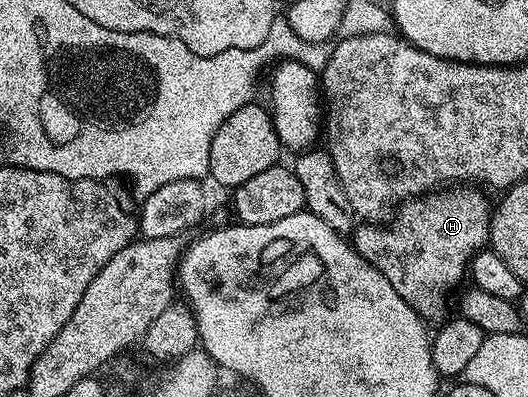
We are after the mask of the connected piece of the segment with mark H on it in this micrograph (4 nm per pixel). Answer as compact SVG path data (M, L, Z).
M453 184L424 196L410 198L396 207L395 217L388 224L361 224L351 235L353 249L384 276L387 284L391 284L391 288L395 288L395 292L407 300L407 304L422 320L446 317L445 297L449 290L466 281L469 262L488 243L491 202L480 193L484 194L472 185Z

